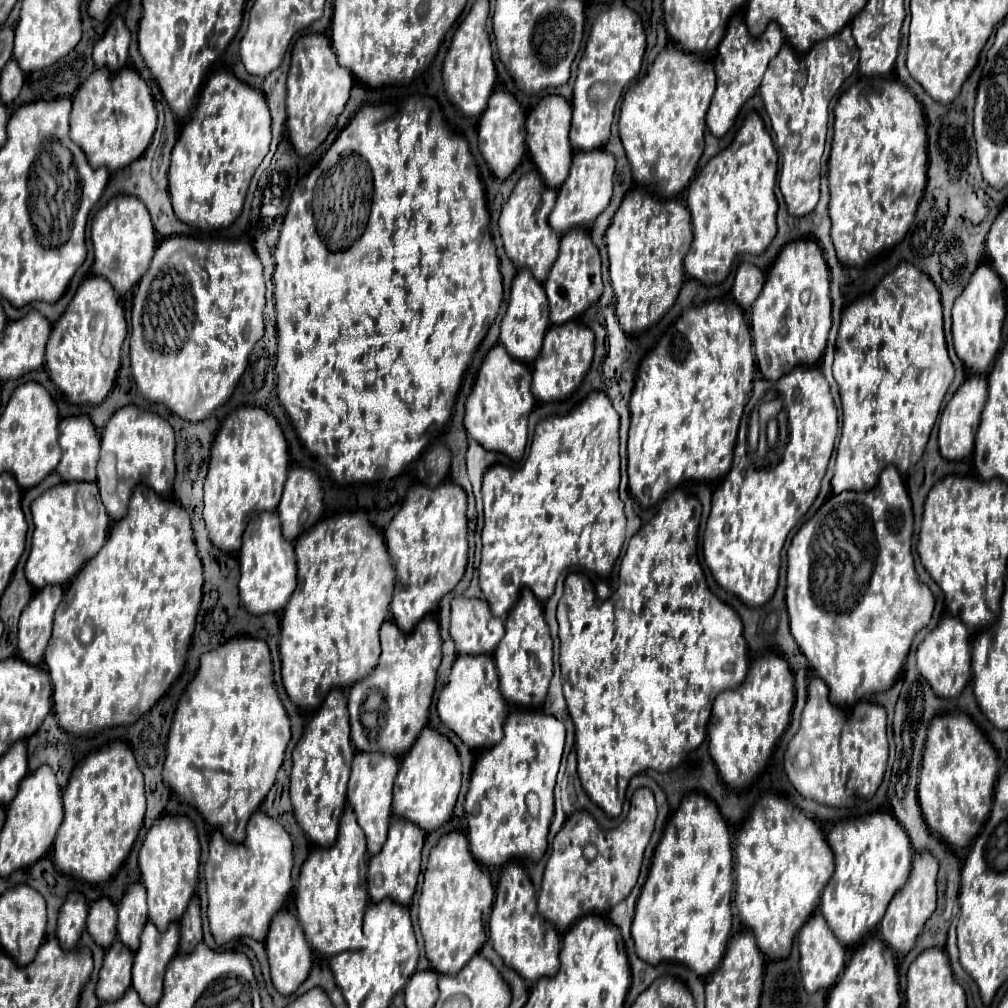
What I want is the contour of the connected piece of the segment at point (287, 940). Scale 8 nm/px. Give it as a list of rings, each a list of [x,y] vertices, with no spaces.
[[[280,910],[280,914],[272,918],[272,926],[268,928],[268,938],[264,940],[264,948],[268,954],[274,988],[282,996],[290,996],[306,980],[312,966],[312,950],[310,950],[310,944],[306,942],[306,936],[304,936],[304,930],[300,928],[298,918],[288,910]]]

